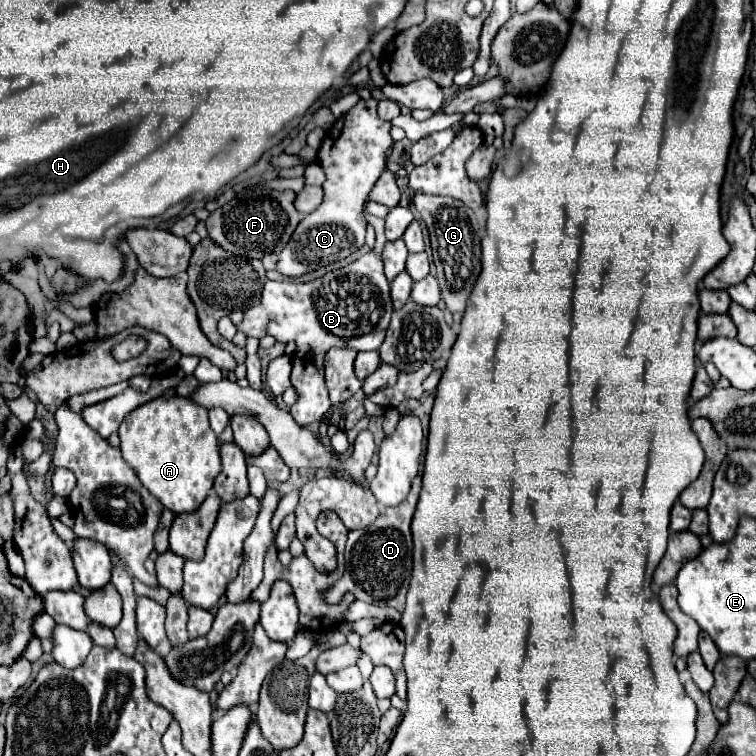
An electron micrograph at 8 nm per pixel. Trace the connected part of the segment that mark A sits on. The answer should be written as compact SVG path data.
M157 397L127 415L127 419L119 427L121 437L121 453L125 461L135 469L141 483L173 513L193 513L207 497L213 479L221 471L221 459L217 449L217 435L209 427L207 409L195 403L189 397Z

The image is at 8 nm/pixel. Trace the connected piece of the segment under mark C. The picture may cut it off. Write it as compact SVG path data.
M359 101L349 113L339 117L335 125L327 131L325 141L319 149L319 165L323 167L327 179L323 183L323 203L301 219L289 243L281 251L277 271L287 277L299 277L321 265L335 263L349 257L365 245L367 219L363 213L363 203L369 197L375 181L385 171L387 151L393 145L391 123L377 115L377 101Z

